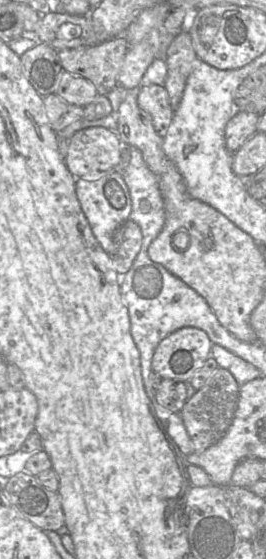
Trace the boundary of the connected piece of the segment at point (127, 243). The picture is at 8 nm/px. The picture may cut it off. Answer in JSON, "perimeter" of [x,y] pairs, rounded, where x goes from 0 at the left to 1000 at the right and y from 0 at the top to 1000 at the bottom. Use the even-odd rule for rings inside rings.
{"perimeter":[[[474,394],[429,415],[417,447],[406,451],[425,479],[451,492],[489,481],[534,438],[534,415],[526,404]]]}

